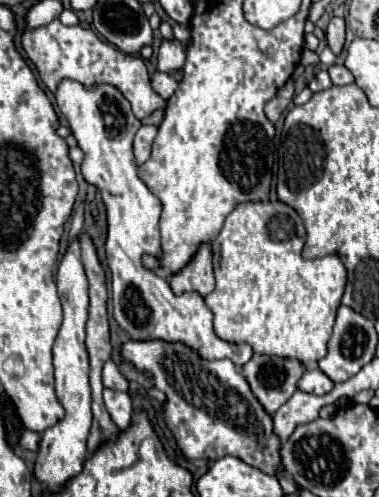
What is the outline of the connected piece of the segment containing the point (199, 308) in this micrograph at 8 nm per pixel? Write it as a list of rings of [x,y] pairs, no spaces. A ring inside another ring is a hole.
[[[62,80],[56,88],[56,102],[60,112],[68,118],[72,134],[78,140],[78,146],[84,150],[82,174],[88,184],[96,186],[102,194],[102,200],[108,210],[108,238],[106,238],[106,260],[112,270],[112,292],[114,292],[114,320],[132,340],[164,340],[164,342],[182,342],[194,352],[198,352],[204,360],[220,360],[228,358],[236,366],[244,366],[252,358],[252,348],[248,344],[230,344],[220,340],[212,328],[212,312],[204,304],[204,298],[196,292],[176,296],[168,284],[168,280],[156,276],[152,270],[144,268],[140,258],[142,254],[160,254],[160,230],[158,220],[162,212],[160,200],[146,188],[146,184],[138,178],[138,166],[132,152],[132,138],[142,126],[140,120],[132,114],[130,102],[122,96],[122,92],[112,84],[96,84],[96,86],[82,86],[74,80]]]

